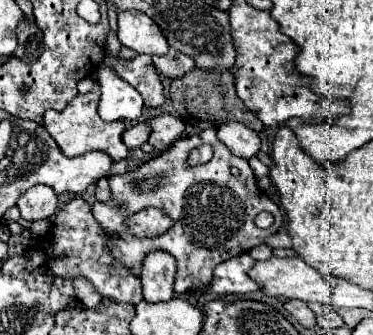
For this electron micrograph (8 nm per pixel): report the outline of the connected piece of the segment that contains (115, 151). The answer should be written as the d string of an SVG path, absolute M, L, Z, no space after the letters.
M94 79L94 89L86 95L76 95L64 111L56 113L56 111L46 111L44 113L44 129L52 135L52 139L58 143L60 151L66 157L76 157L88 151L104 151L110 155L112 161L120 161L128 157L128 147L122 143L122 133L124 133L124 123L116 121L116 123L104 123L98 117L98 99L100 99L100 89L98 89L98 81Z

